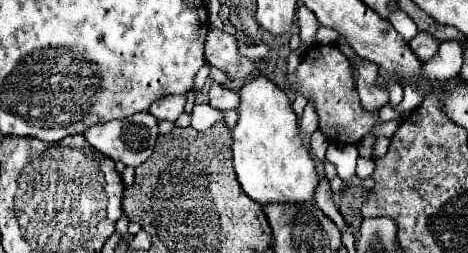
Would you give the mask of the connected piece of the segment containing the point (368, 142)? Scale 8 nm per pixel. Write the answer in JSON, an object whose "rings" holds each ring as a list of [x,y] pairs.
{"rings":[[[372,132],[367,134],[361,141],[360,147],[358,148],[359,156],[365,158],[373,157],[373,146],[375,144],[376,137],[373,136]]]}

